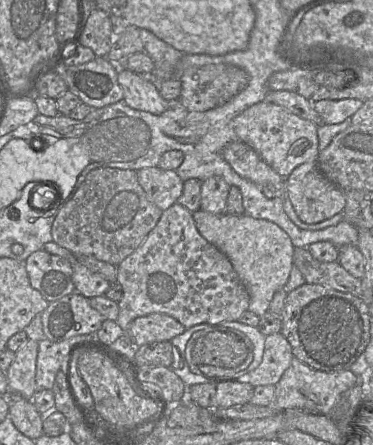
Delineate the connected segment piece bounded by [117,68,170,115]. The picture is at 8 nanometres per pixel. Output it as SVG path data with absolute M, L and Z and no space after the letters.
M118 68L117 80L123 92L123 102L130 108L155 115L162 114L169 108L170 102L160 95L147 76Z

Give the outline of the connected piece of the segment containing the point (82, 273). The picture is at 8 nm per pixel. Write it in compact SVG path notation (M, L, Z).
M53 241L45 243L43 249L69 261L73 269L72 280L76 292L82 294L86 298L105 295L109 288L110 282L101 274L92 272L80 263L77 256L70 250Z

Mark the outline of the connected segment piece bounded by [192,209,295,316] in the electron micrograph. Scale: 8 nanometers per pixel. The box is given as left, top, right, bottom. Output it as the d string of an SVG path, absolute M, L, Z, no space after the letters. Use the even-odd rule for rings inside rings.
M202 209L192 214L201 236L229 259L246 287L250 297L248 310L258 316L269 311L275 292L284 288L293 267L295 247L289 235L275 223L247 214L213 214Z

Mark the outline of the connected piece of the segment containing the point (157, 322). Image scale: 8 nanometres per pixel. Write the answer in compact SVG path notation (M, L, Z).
M151 313L134 319L127 331L130 344L135 347L159 341L171 341L186 328L175 318L162 313Z

